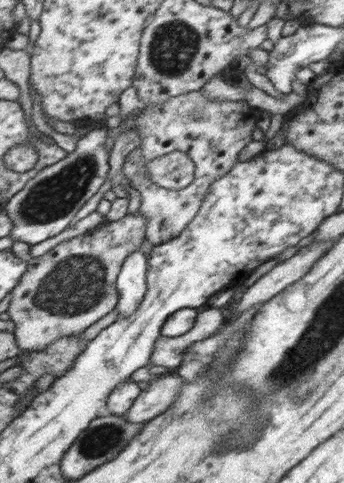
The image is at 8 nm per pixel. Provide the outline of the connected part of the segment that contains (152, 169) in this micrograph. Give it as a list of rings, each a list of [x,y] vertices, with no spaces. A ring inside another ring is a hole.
[[[179,151],[155,157],[144,164],[146,177],[157,186],[169,190],[185,188],[192,181],[192,160]]]

